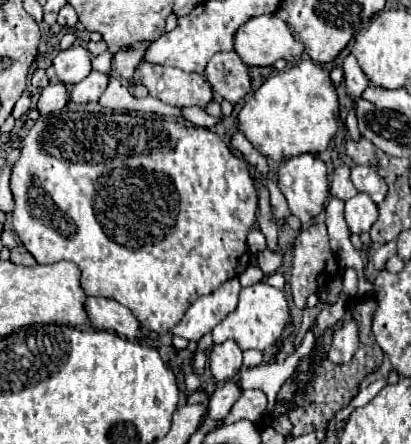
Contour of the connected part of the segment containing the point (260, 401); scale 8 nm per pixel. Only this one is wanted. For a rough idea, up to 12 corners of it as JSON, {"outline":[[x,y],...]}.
{"outline":[[242,390],[226,424],[242,418],[258,424],[264,416],[266,394]]}

